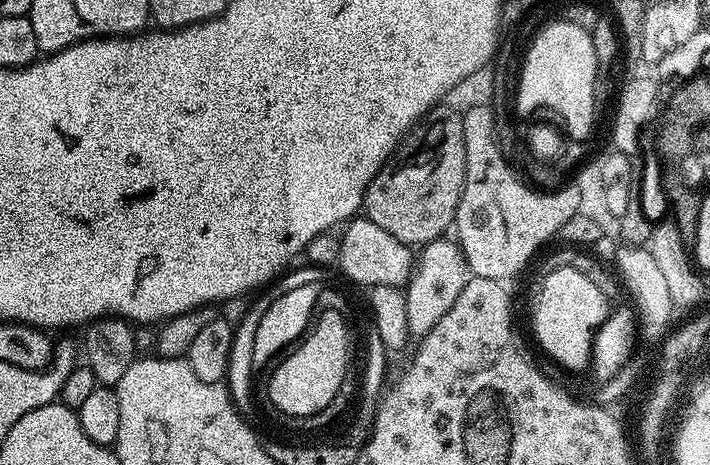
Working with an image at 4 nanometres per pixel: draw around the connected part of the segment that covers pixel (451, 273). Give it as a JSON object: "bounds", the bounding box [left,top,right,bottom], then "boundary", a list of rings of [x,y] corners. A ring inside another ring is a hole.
{"bounds":[403,238,469,333],"boundary":[[[441,238],[423,245],[415,257],[412,275],[408,277],[407,285],[403,289],[409,333],[429,332],[440,321],[442,314],[446,314],[446,310],[450,310],[450,306],[458,302],[458,294],[462,294],[469,278],[464,251],[460,249],[455,239]]]}

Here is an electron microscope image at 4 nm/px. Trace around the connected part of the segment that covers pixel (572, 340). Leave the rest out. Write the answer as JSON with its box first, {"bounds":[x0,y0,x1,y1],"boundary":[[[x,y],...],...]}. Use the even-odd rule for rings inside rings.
{"bounds":[532,266,610,372],"boundary":[[[562,266],[553,272],[544,272],[544,281],[540,284],[540,289],[536,292],[536,301],[532,304],[532,332],[536,335],[536,340],[540,343],[540,348],[552,360],[557,360],[564,368],[569,368],[572,372],[580,372],[587,369],[592,363],[592,341],[596,332],[602,326],[610,313],[610,298],[586,278],[586,274],[578,274],[570,266]]]}

